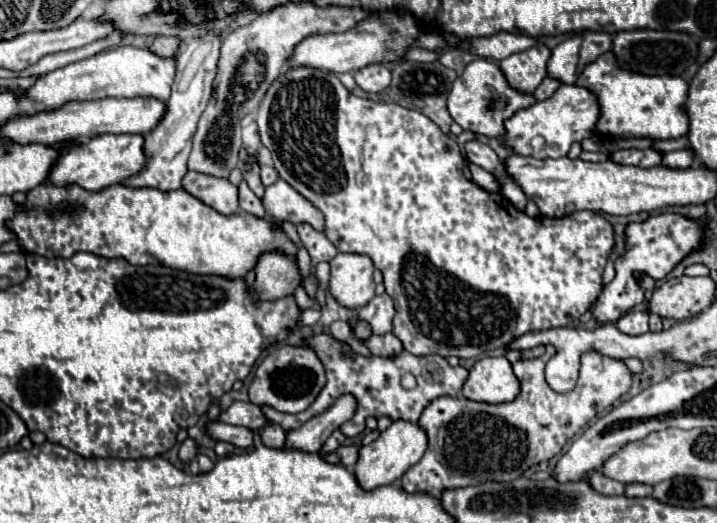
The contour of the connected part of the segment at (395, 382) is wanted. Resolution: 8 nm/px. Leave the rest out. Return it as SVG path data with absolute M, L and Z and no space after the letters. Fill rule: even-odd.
M319 334L319 336L313 336L311 342L309 342L309 348L317 350L317 356L321 358L321 362L325 364L325 370L327 370L327 384L325 388L321 390L321 394L317 396L317 400L301 414L283 414L283 412L277 412L269 406L261 406L261 410L265 412L267 420L271 424L281 424L285 430L295 430L299 428L303 422L307 422L309 418L313 418L315 414L321 414L325 412L341 394L345 392L351 392L355 394L357 398L357 412L355 416L345 422L341 426L341 432L345 436L357 436L365 430L365 418L369 416L375 416L375 418L381 418L381 416L387 416L391 418L393 422L397 420L405 420L405 422L411 422L415 424L423 412L423 408L439 398L439 396L457 396L465 378L467 378L467 370L461 368L461 366L449 366L449 362L443 358L443 356L413 356L409 352L401 352L399 356L395 358L379 358L379 356L359 356L359 354L353 354L351 356L343 356L343 352L349 352L351 348L331 336L325 336L325 334ZM411 372L415 378L417 378L417 388L413 390L405 390L401 386L401 376Z

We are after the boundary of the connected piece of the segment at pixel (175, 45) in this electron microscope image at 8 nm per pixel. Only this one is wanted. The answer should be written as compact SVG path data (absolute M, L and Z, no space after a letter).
M157 36L149 46L149 50L153 54L159 54L161 58L177 58L179 46L181 46L181 38L177 36Z

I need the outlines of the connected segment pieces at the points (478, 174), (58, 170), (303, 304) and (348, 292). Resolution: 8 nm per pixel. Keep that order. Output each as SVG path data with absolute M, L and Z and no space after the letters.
M471 164L469 170L471 170L471 176L473 176L475 184L479 184L481 188L485 188L489 192L499 192L499 184L497 184L497 180L495 180L495 176L491 172L487 172L487 170L483 170L483 168L475 166L475 164Z
M99 134L85 142L83 146L73 146L63 152L49 174L49 182L55 186L79 184L81 188L93 192L107 188L111 184L125 182L127 178L143 172L147 168L145 138L141 134Z
M301 286L294 290L293 295L295 296L295 301L297 302L299 308L313 309L313 307L316 307L316 309L321 310L318 302L315 299L310 298Z
M337 252L331 264L329 288L337 302L349 310L365 306L375 296L373 262L365 254Z

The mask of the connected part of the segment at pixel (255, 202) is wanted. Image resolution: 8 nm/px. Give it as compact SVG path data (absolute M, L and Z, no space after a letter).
M245 180L239 184L239 208L241 208L241 212L253 214L257 218L263 218L265 216L265 210L263 210L261 200L249 190L249 186L245 184Z

